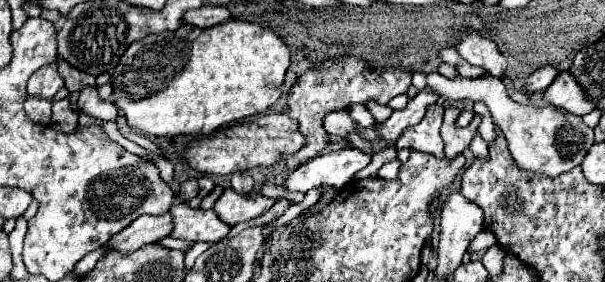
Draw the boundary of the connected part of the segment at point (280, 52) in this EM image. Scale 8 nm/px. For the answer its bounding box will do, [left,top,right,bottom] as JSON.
[110,19,290,137]

